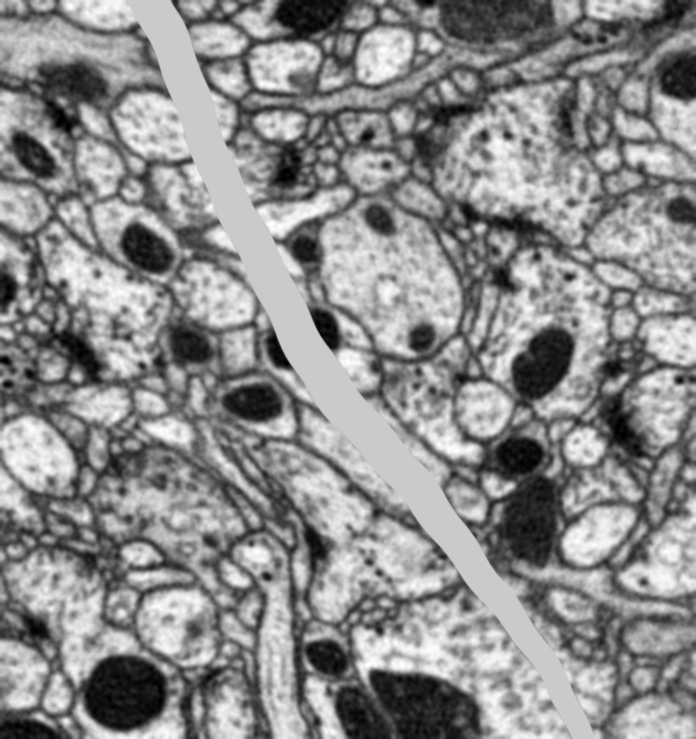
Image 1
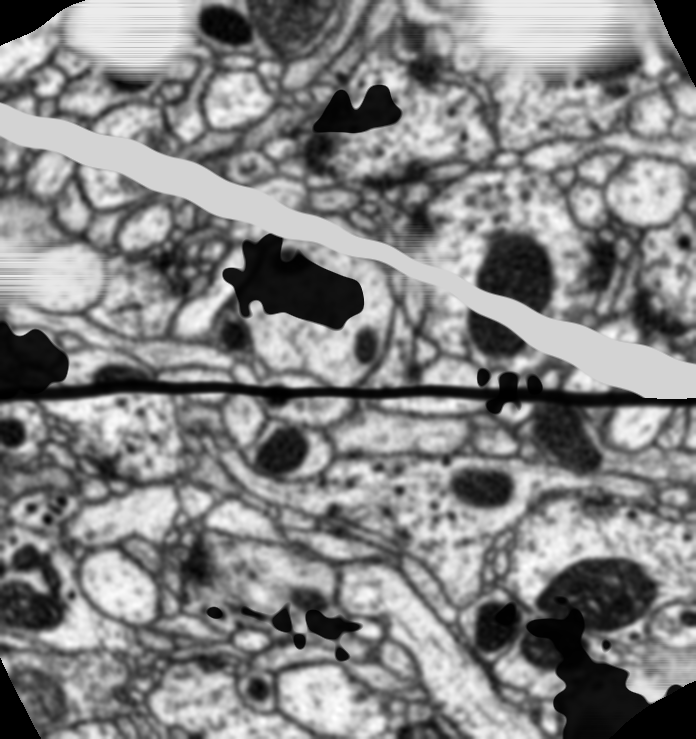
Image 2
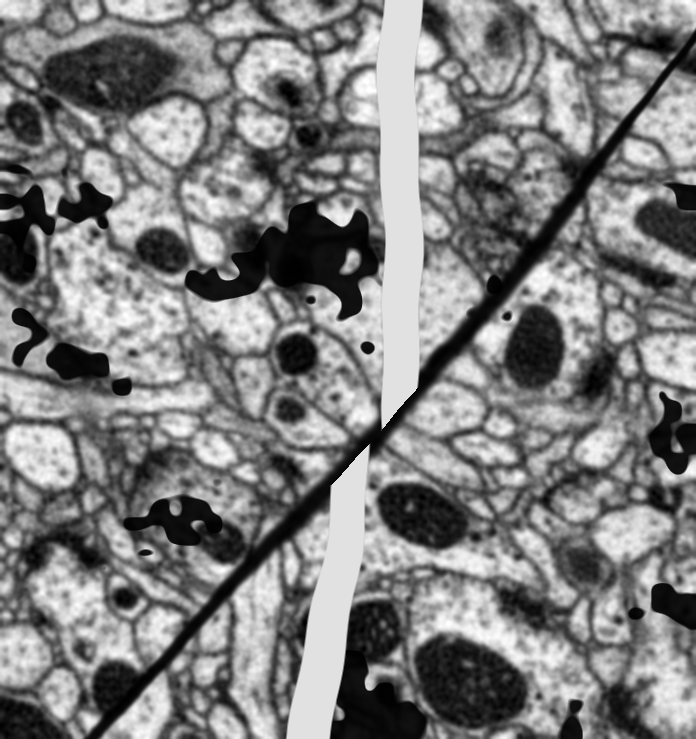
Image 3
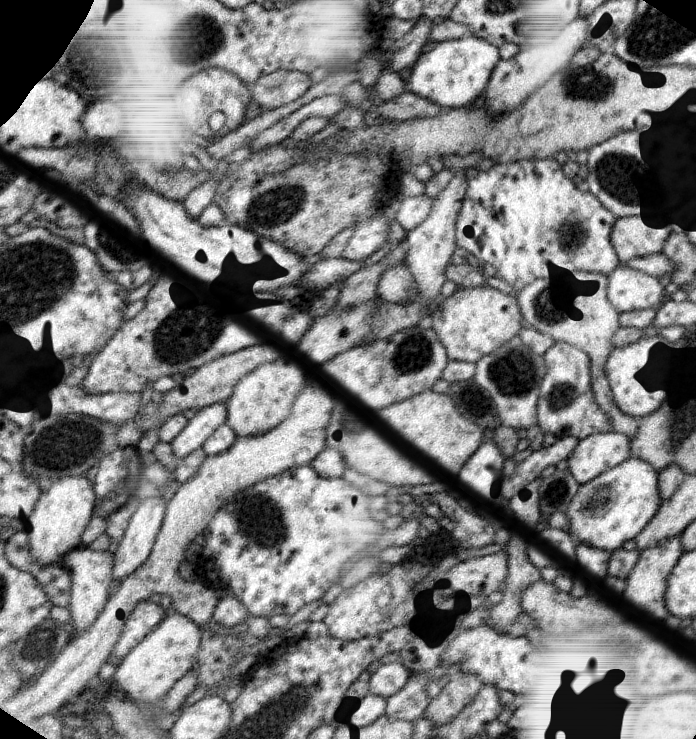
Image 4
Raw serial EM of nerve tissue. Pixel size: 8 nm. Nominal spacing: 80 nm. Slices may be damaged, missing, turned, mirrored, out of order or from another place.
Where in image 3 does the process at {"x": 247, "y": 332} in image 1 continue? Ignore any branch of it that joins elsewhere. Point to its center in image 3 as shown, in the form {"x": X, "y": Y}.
{"x": 252, "y": 376}

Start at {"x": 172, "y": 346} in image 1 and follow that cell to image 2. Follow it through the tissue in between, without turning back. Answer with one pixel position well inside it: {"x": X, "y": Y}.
{"x": 194, "y": 419}

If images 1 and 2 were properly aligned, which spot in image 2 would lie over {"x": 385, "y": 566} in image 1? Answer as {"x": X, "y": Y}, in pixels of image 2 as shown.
{"x": 472, "y": 511}

